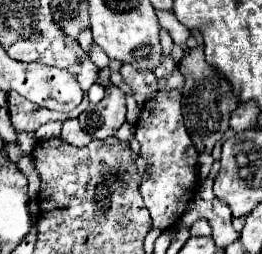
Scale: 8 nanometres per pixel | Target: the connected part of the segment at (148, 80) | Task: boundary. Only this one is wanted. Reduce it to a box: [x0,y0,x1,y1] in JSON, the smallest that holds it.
[120,65,158,105]

